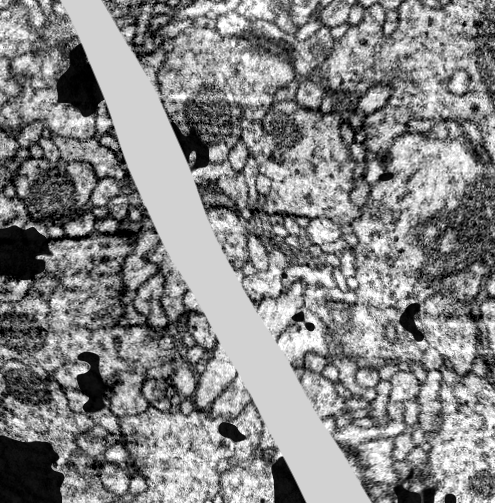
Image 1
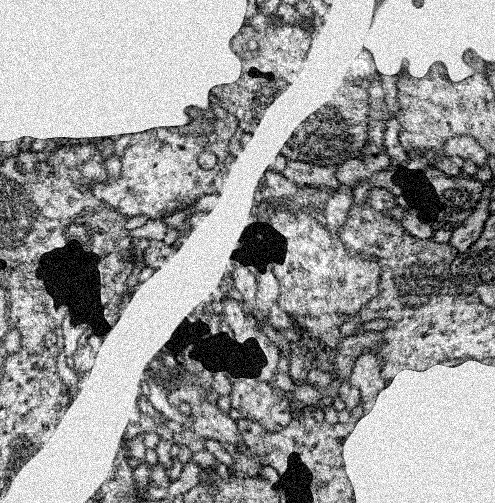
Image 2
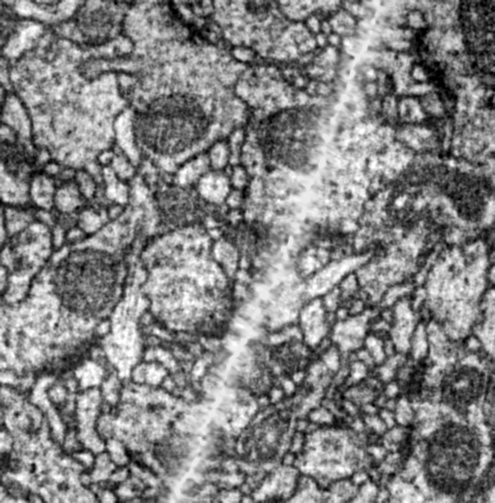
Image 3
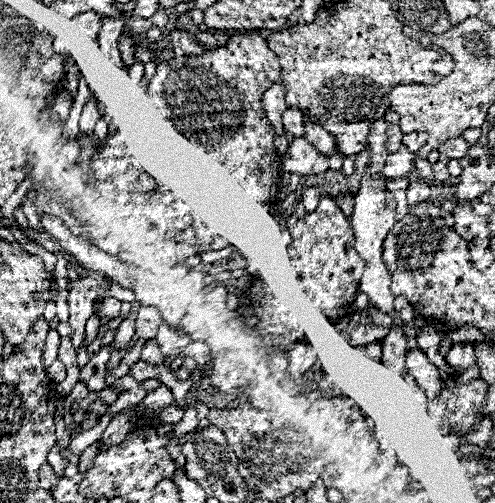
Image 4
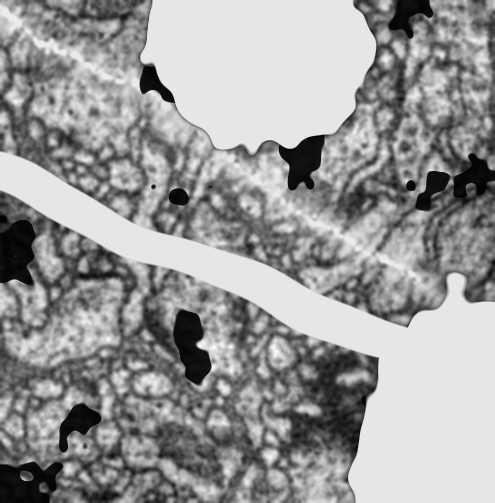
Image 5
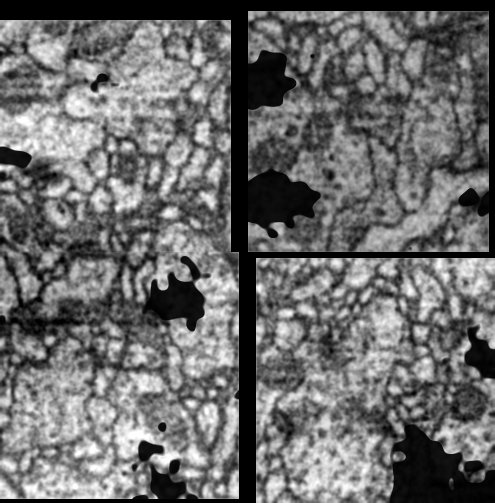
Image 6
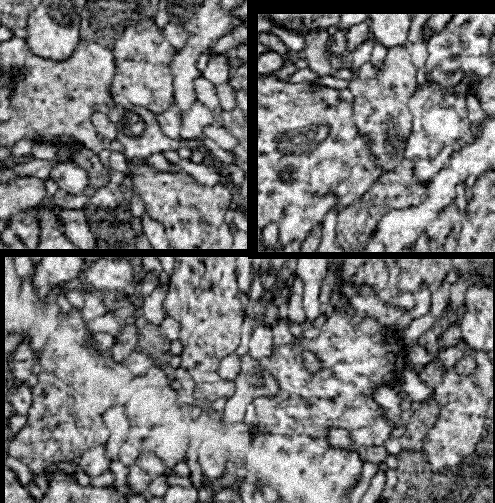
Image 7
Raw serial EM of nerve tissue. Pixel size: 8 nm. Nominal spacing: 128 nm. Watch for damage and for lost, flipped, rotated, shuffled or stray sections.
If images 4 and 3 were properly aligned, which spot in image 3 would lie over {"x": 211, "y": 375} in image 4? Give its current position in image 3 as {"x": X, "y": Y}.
{"x": 257, "y": 369}

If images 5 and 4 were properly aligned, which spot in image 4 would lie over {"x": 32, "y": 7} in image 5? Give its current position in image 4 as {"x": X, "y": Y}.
{"x": 491, "y": 20}

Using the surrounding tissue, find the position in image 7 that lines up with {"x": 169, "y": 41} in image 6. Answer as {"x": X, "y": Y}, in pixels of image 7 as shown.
{"x": 170, "y": 26}

